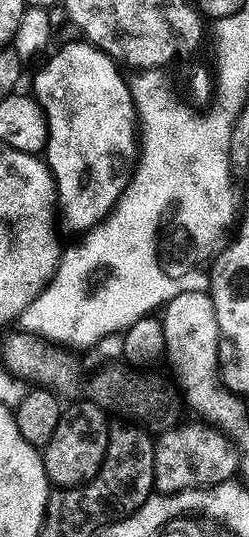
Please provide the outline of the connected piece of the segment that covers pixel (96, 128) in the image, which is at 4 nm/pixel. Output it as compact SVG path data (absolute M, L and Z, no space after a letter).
M88 41L80 42L69 43L62 51L55 52L42 65L31 88L38 107L45 113L45 123L49 126L49 136L43 144L43 160L53 172L53 184L57 186L59 223L76 233L88 231L109 214L133 176L139 154L137 110L126 76L121 76L122 68L107 52Z

